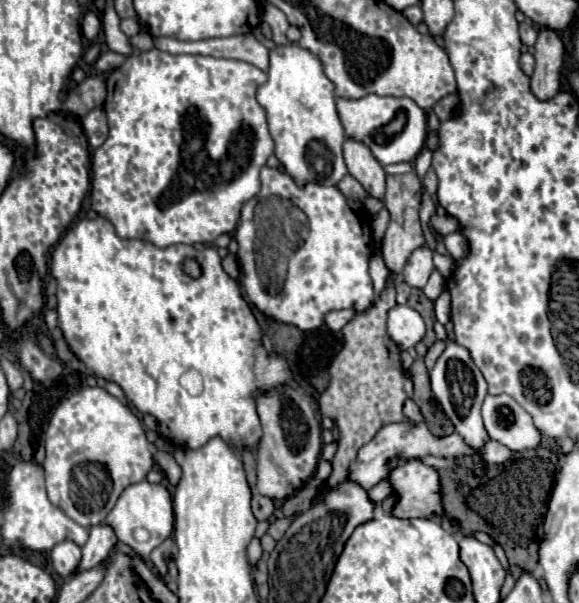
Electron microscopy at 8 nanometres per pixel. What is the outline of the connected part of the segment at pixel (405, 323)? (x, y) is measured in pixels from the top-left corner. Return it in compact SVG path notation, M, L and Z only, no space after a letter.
M394 306L388 312L388 334L400 348L416 346L426 332L422 316L410 306Z

